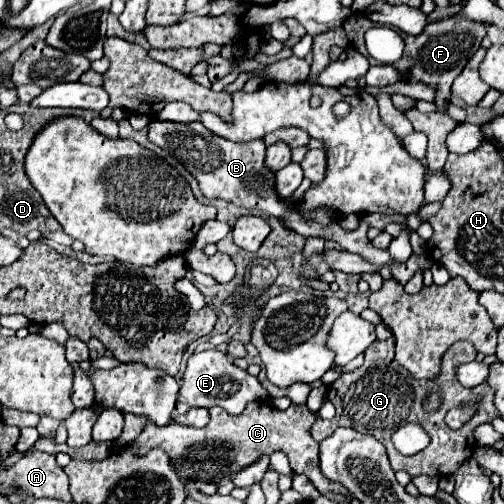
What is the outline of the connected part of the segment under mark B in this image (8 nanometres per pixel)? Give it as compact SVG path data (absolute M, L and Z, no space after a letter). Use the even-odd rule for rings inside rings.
M151 120L149 124L149 140L161 148L165 148L171 156L175 156L199 182L199 188L203 196L209 200L225 200L233 202L235 206L243 208L257 208L265 210L275 218L283 218L285 224L295 230L297 234L305 238L325 238L331 242L337 242L341 250L345 252L355 252L363 256L365 260L373 264L393 264L391 256L387 250L375 250L375 246L367 240L367 231L370 227L384 229L389 222L405 222L407 216L404 215L383 215L379 213L367 214L361 218L359 228L349 232L341 228L337 222L329 226L321 226L317 222L307 222L303 220L297 212L289 208L287 202L279 200L275 192L275 174L265 168L265 142L263 140L249 140L249 142L231 142L221 136L215 136L211 130L203 128L201 122L189 122L189 124L177 124L177 122L163 122L163 120Z

